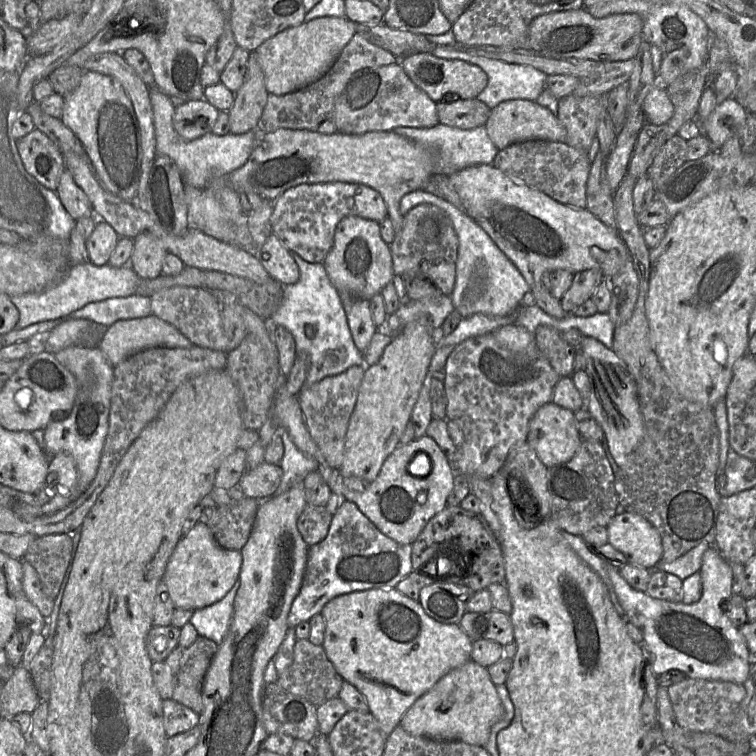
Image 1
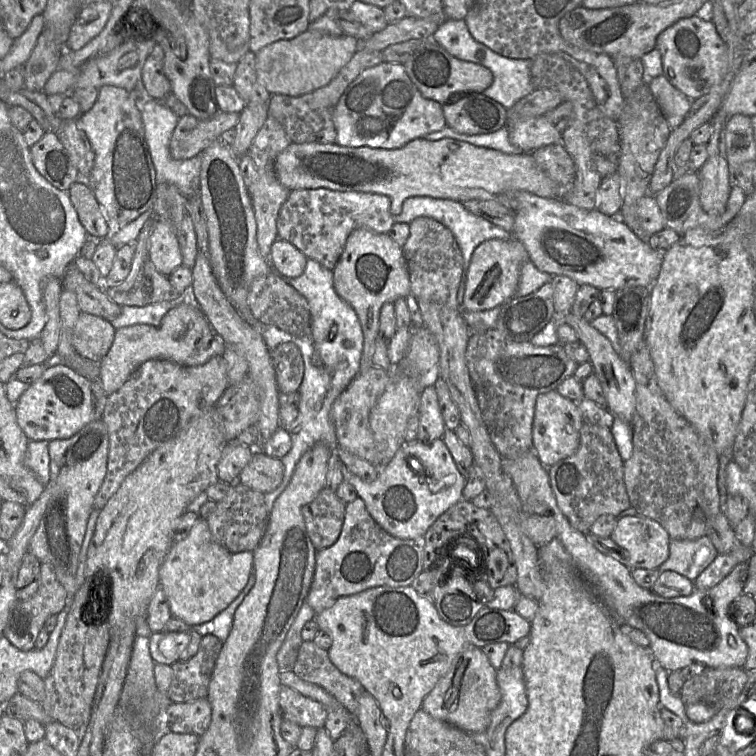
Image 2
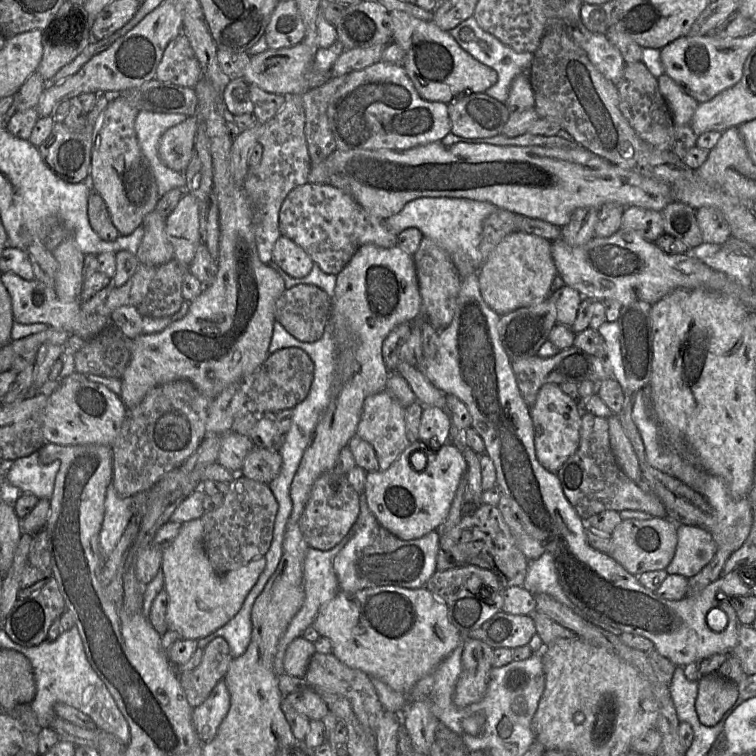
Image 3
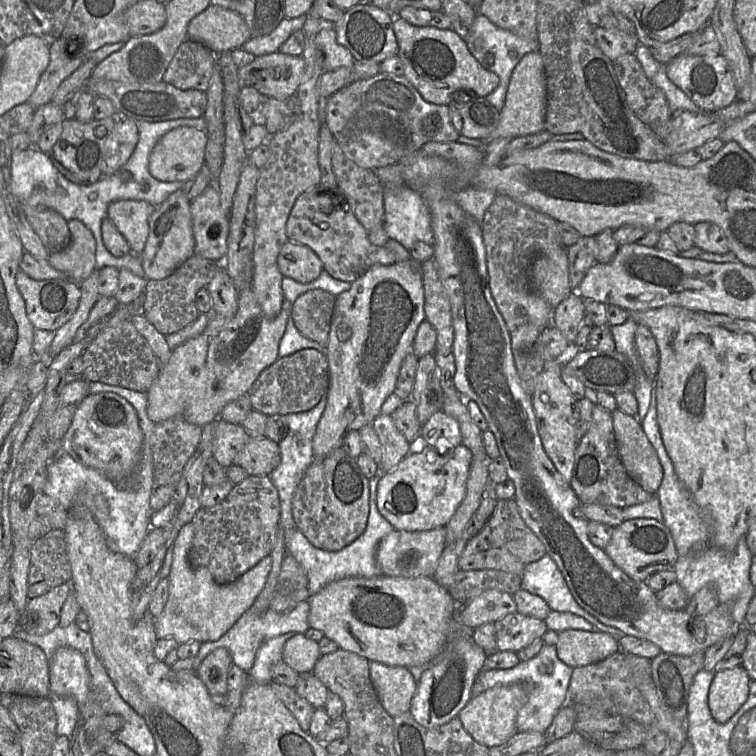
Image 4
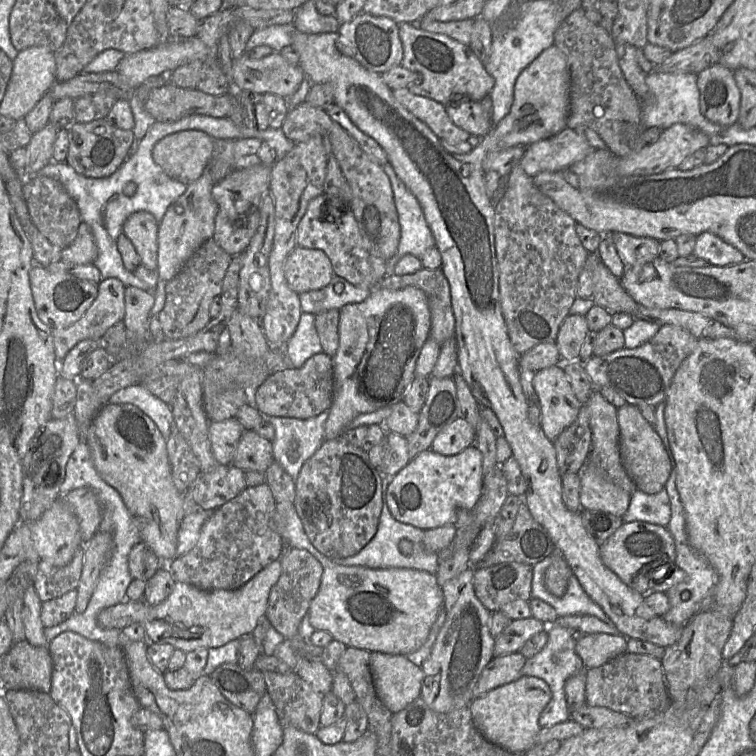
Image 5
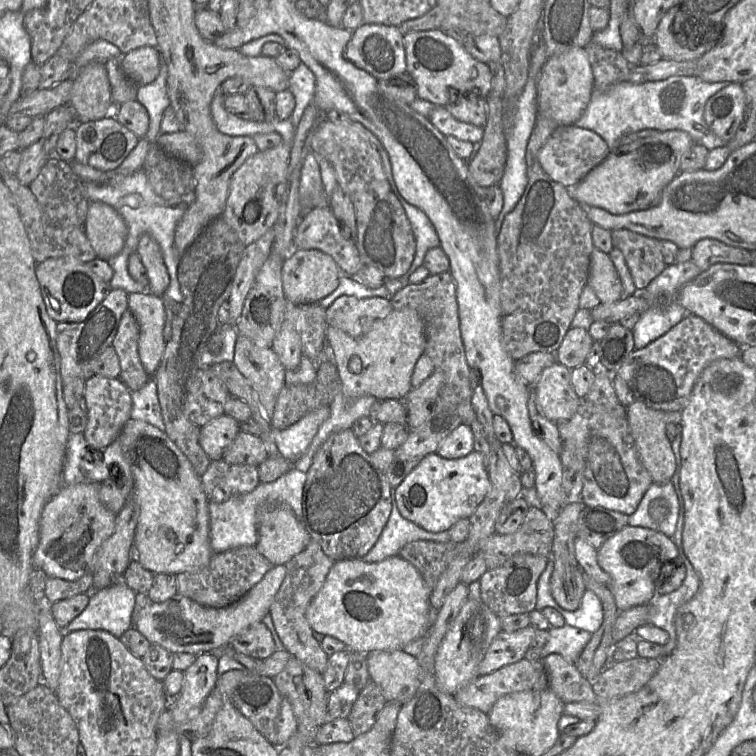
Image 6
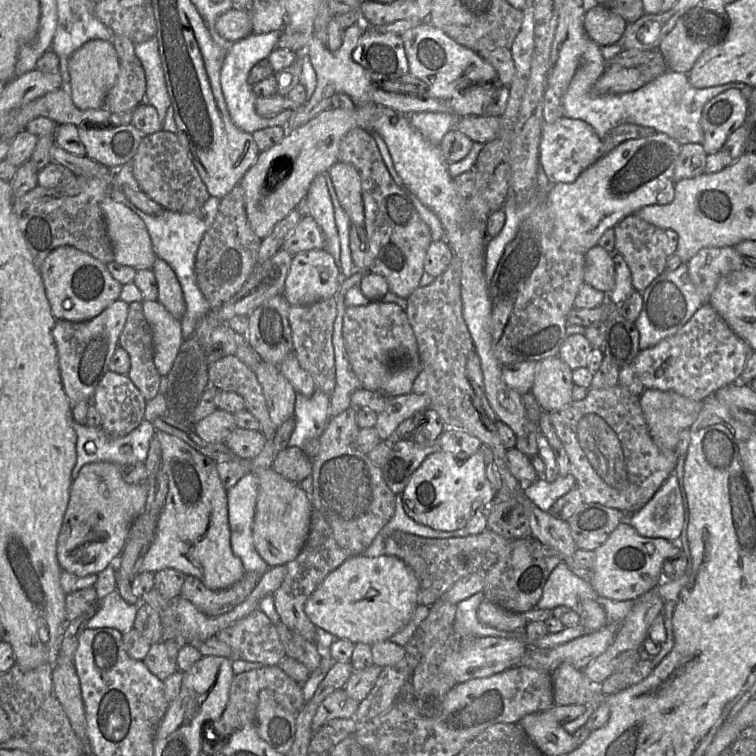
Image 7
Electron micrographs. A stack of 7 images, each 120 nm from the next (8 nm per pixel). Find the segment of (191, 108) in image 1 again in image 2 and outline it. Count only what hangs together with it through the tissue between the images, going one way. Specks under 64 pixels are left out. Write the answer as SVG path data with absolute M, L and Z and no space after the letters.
M217 111L210 119L200 120L190 113L179 117L174 129L169 149L177 160L192 158L208 147L220 135L233 129L239 121L239 113Z

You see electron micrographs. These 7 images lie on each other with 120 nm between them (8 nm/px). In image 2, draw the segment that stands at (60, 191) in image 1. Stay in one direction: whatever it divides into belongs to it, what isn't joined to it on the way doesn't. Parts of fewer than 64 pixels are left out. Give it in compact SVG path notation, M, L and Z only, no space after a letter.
M74 182L68 192L86 231L95 238L107 237L110 234L107 215L90 187L82 182Z

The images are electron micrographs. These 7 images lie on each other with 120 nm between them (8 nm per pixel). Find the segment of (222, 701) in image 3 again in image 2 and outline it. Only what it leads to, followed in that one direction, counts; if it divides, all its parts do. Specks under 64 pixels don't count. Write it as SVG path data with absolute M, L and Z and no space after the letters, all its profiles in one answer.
M207 697L186 703L169 702L163 718L172 733L195 734L201 737L211 722L212 710Z

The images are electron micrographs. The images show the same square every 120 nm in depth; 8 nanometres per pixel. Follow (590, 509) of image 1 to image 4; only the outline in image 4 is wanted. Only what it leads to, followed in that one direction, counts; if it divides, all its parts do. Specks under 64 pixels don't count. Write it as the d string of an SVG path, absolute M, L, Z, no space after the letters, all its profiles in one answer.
M594 403L592 418L585 435L578 441L569 486L581 505L601 504L620 508L648 501L654 494L646 492L626 472L619 458L613 429L612 412Z

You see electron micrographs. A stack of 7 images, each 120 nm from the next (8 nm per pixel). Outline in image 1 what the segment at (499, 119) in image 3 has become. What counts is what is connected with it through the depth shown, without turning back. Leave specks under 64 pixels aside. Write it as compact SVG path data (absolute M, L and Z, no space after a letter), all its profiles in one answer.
M477 98L436 103L441 124L461 129L485 126L492 108Z

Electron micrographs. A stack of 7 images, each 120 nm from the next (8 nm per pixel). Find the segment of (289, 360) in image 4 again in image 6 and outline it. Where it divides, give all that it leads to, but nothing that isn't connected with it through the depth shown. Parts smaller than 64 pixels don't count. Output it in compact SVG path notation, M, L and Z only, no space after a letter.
M334 361L318 363L316 379L310 384L285 385L279 393L271 425L284 430L309 412L329 406L339 389L339 379Z

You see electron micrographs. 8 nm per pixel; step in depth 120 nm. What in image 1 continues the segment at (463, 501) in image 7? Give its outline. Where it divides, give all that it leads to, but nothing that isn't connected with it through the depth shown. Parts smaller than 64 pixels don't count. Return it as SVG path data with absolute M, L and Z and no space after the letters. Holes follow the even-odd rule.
M428 436L414 439L406 444L398 445L385 459L379 474L363 492L348 489L343 483L343 476L338 468L333 468L327 462L318 464L325 480L330 484L331 492L342 495L346 501L354 503L359 510L387 537L398 544L411 545L428 521L447 507L447 497L454 484L454 471L439 445ZM417 453L424 453L429 459L429 472L425 476L417 477L407 471L407 464Z

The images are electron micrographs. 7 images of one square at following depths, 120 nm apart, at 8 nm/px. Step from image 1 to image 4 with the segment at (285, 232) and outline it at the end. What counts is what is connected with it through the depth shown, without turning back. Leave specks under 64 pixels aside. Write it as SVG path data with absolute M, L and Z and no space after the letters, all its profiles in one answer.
M319 185L299 195L287 220L286 234L290 241L311 248L321 259L324 271L343 282L353 283L372 266L395 263L386 246L375 246L369 241L368 232L338 188Z

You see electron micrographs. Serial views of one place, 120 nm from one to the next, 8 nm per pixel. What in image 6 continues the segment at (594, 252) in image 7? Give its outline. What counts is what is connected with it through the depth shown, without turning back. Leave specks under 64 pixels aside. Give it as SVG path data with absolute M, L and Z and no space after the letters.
M596 247L590 255L587 284L591 286L600 303L613 303L623 297L622 283L609 254Z

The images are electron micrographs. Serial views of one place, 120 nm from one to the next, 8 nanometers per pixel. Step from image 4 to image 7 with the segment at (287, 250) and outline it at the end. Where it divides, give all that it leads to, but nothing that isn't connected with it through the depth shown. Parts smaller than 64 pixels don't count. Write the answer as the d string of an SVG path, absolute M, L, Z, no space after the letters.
M325 248L298 253L292 257L283 294L290 306L331 298L338 292L338 274L333 256Z

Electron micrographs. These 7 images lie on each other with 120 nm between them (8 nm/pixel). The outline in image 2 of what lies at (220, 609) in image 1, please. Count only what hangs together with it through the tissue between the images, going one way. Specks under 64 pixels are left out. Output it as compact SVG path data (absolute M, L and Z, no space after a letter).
M251 573L249 581L245 588L240 592L240 594L235 598L235 600L222 612L220 612L217 616L215 616L212 620L192 626L191 630L194 630L202 637L205 635L214 635L221 642L225 642L228 638L232 625L233 618L237 608L240 606L246 595L249 593L251 588L255 583L255 576Z

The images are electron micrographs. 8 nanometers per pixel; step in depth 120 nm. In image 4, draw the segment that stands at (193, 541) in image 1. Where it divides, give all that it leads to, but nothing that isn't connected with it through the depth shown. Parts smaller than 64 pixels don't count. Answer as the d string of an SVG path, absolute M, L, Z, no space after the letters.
M190 522L180 529L174 541L172 565L168 575L168 600L162 614L154 619L155 633L159 640L174 638L179 644L218 640L252 607L272 569L273 560L268 555L235 581L218 584L207 568L191 566L188 556L193 538L194 526Z

